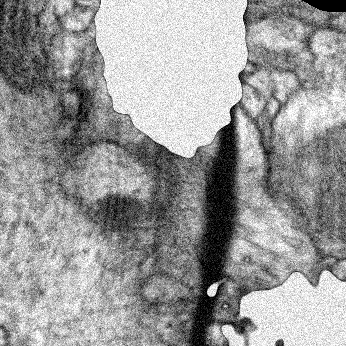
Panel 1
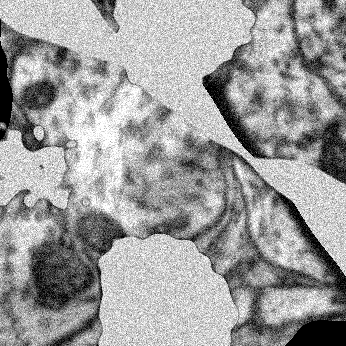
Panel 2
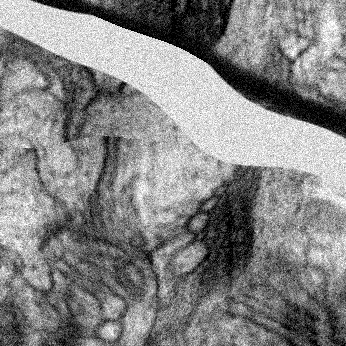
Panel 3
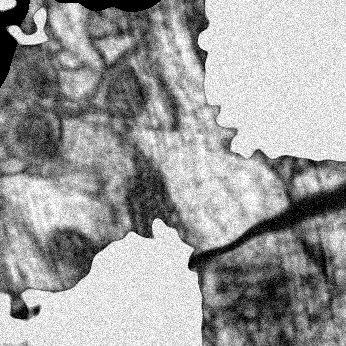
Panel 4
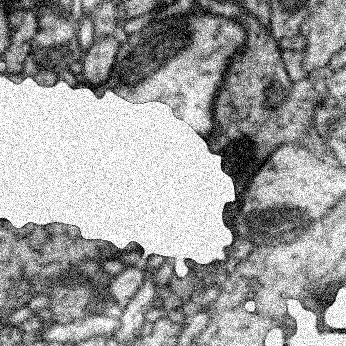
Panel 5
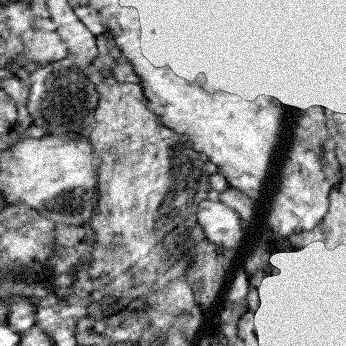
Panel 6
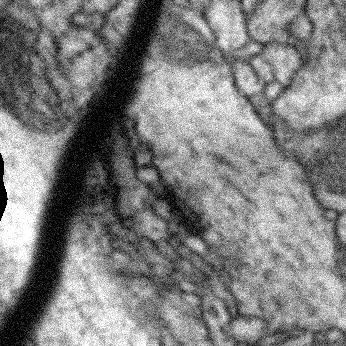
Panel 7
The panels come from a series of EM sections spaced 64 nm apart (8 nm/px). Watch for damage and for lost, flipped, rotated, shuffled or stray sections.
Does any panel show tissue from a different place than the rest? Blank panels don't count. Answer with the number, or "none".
2

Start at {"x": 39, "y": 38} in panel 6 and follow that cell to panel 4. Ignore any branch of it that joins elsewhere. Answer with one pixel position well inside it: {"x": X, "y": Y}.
{"x": 76, "y": 85}

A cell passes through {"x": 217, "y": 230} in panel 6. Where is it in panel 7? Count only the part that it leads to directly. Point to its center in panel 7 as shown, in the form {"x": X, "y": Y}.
{"x": 147, "y": 226}

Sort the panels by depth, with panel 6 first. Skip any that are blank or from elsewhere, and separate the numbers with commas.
6, 3, 4, 5, 1, 7

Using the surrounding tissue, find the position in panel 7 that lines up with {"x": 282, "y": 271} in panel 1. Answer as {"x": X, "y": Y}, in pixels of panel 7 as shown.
{"x": 293, "y": 238}

